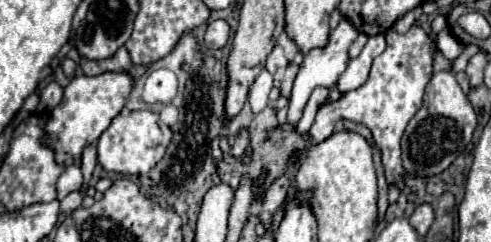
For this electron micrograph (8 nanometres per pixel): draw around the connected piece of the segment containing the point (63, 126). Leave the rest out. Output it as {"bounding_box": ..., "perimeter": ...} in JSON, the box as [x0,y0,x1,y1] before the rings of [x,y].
{"bounding_box":[44,73,132,199],"perimeter":[[[104,73],[98,77],[74,77],[64,89],[62,103],[50,113],[44,127],[44,145],[54,151],[54,155],[62,155],[60,165],[64,173],[58,179],[58,199],[64,199],[72,191],[80,191],[84,177],[80,169],[82,151],[96,143],[104,129],[112,123],[112,119],[122,111],[126,97],[130,95],[132,79],[128,73]]]}

